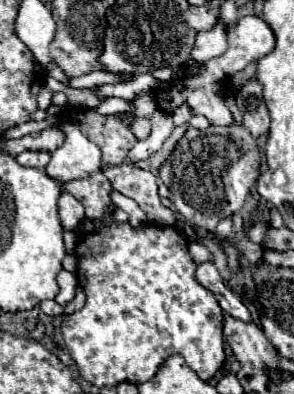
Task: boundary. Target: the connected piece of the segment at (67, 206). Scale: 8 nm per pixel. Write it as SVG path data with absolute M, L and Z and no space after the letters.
M67 191L59 197L59 219L65 231L77 231L79 225L85 221L83 205Z

